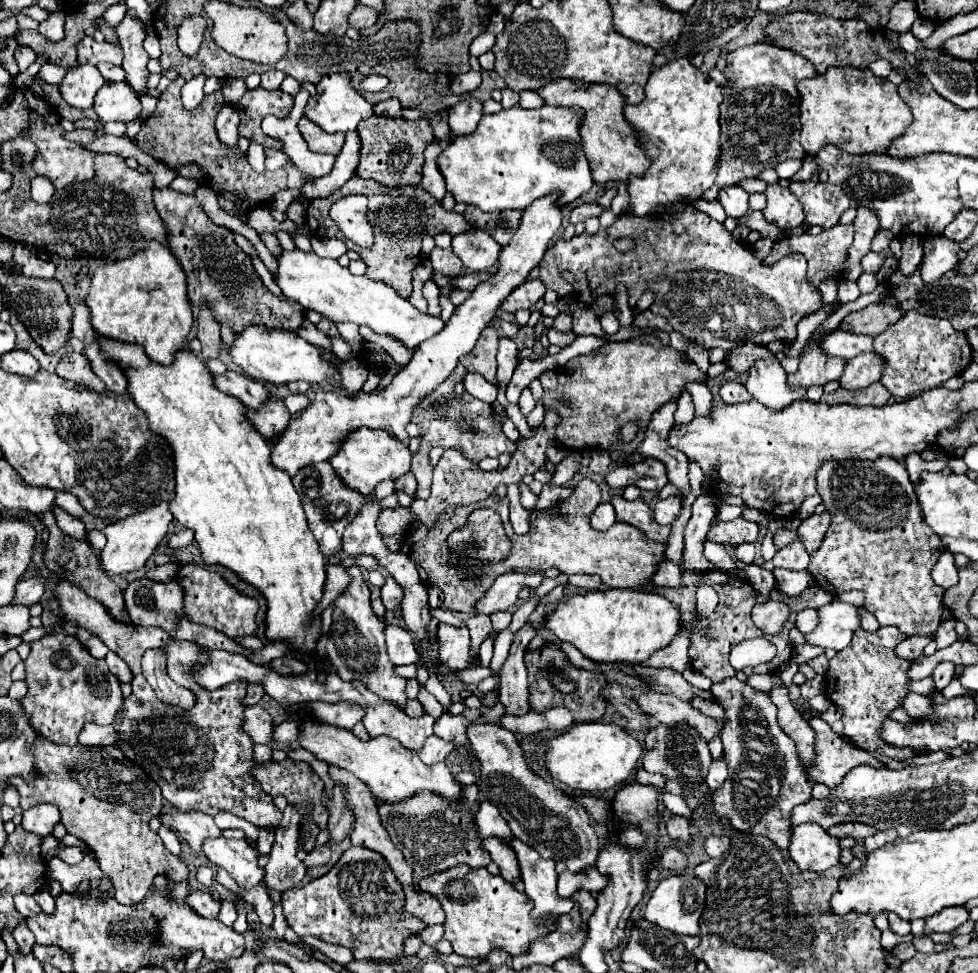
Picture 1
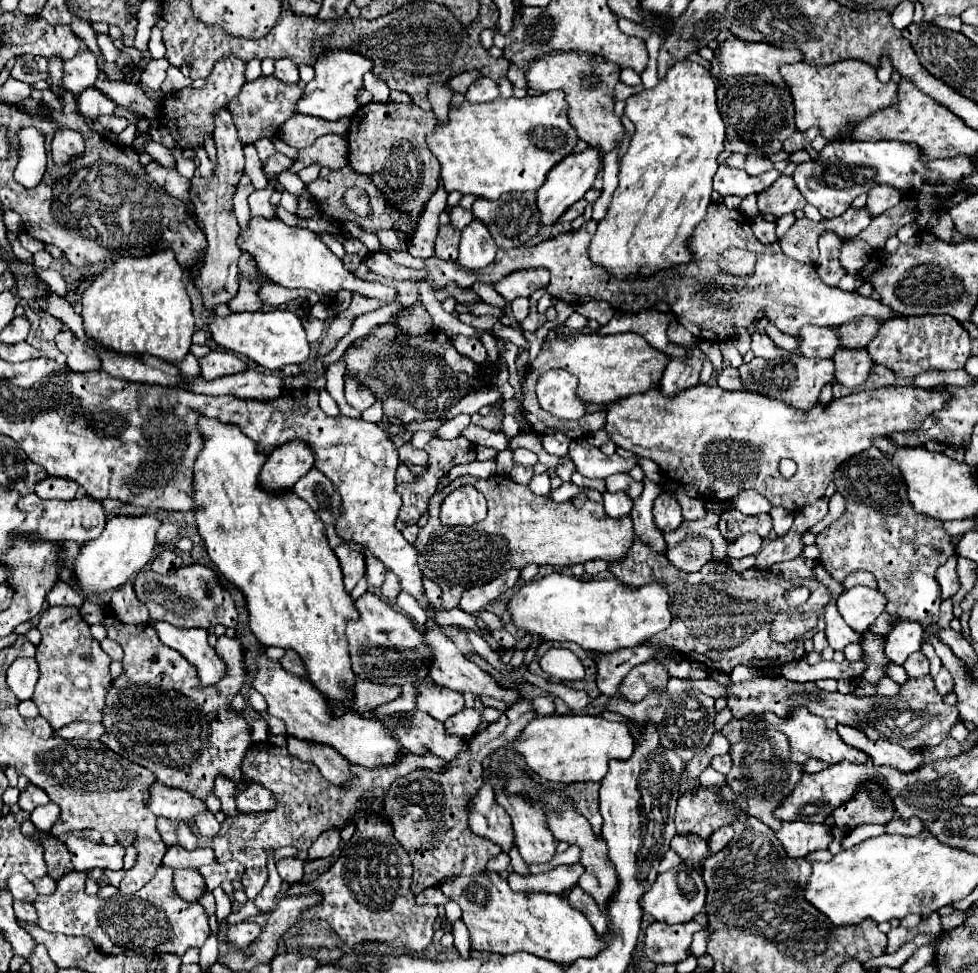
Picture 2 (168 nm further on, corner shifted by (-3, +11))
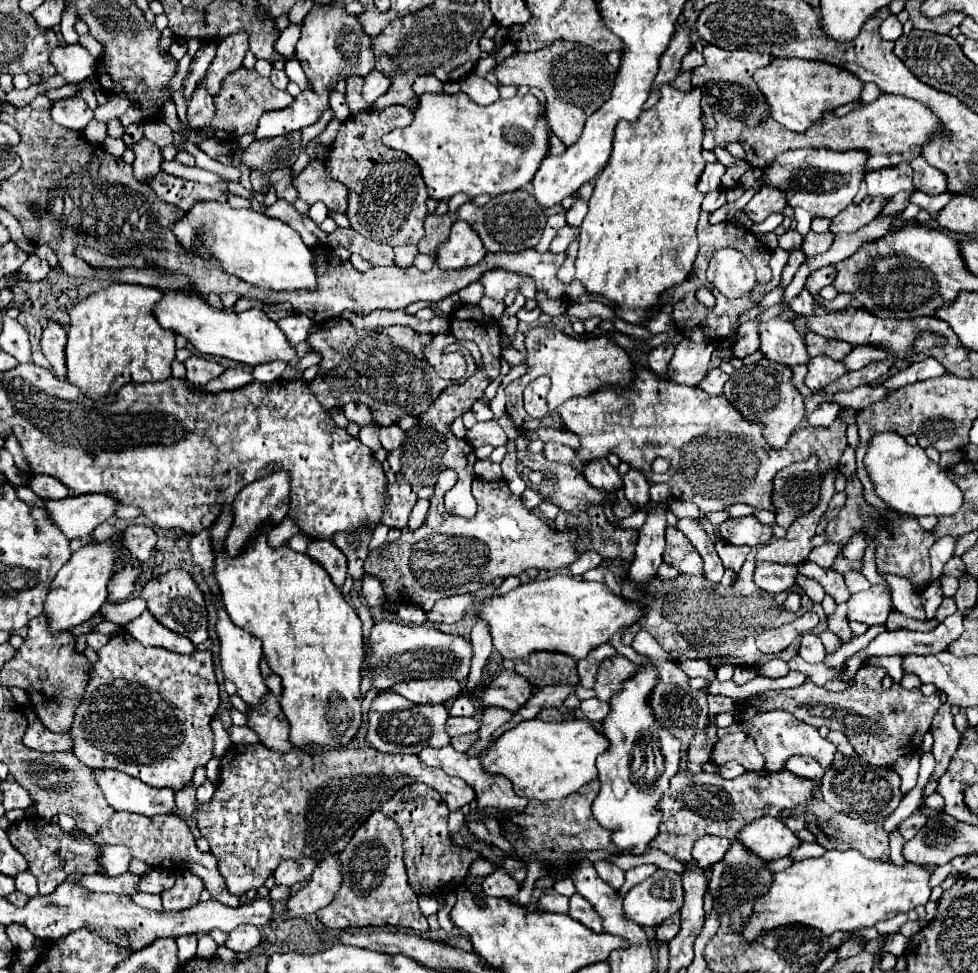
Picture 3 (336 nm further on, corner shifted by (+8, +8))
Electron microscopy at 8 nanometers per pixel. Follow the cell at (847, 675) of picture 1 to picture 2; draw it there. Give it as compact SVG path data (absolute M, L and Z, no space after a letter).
M863 632L861 634L861 648L863 648L863 662L865 662L865 672L861 674L861 680L869 682L869 684L877 684L883 676L885 676L885 670L887 670L887 656L883 652L883 646L885 646L885 636L879 636L879 634L873 634L873 632Z

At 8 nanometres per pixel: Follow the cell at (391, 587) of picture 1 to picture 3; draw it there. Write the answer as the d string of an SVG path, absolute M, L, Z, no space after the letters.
M372 575L362 577L362 595L370 607L384 605L384 589L380 587L378 579L372 579Z

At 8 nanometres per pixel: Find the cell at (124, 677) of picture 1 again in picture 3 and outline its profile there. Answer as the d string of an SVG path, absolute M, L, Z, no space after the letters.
M94 631L94 633L90 633L90 635L86 637L88 647L92 647L94 651L98 651L100 647L104 647L108 641L110 641L110 637L108 637L108 635L102 635L102 633L98 633L98 631Z

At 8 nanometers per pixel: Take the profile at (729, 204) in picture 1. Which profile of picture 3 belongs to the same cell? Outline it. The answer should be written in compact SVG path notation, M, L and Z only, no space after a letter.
M708 163L700 175L700 181L698 181L698 191L702 193L708 193L708 191L714 191L720 187L720 179L724 175L726 167L720 165L720 163Z

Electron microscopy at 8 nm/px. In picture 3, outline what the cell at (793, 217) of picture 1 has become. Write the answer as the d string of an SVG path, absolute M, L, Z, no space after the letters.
M760 187L754 197L746 203L744 213L752 223L762 223L770 213L782 213L786 207L784 191L776 191L772 187Z

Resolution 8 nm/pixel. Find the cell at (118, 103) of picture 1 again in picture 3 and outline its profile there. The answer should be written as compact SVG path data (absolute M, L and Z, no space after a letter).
M70 97L70 99L54 101L50 107L50 115L62 127L78 131L78 133L84 131L88 121L94 117L92 109L86 105L86 101L82 97Z

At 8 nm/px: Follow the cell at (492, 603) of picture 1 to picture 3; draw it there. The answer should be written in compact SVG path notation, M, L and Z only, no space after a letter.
M454 595L448 599L440 599L432 607L432 611L426 613L426 619L430 623L458 623L466 615L470 601L470 595Z

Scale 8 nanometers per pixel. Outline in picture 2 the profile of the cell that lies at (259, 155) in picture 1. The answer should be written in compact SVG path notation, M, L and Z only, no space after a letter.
M267 174L267 186L263 190L255 190L249 196L251 216L261 216L261 218L267 218L267 220L279 218L277 212L275 212L275 206L269 202L273 192L277 192L277 176L275 174Z

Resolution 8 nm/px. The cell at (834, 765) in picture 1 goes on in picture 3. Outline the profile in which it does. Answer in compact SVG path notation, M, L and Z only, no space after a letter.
M766 711L766 713L756 713L752 719L748 721L736 721L732 727L724 729L724 733L732 733L732 731L748 731L754 735L756 739L756 747L758 751L764 755L766 759L766 771L780 771L784 769L786 761L792 755L810 755L814 757L822 767L828 767L828 763L832 763L832 757L836 755L836 747L826 741L824 737L820 737L820 733L816 731L816 727L798 721L794 715L788 715L786 711Z

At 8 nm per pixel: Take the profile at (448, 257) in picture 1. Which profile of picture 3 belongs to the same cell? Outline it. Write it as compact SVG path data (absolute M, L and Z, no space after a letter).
M428 215L424 221L426 235L418 243L418 251L434 255L436 247L448 239L450 227L452 227L452 221L448 215Z

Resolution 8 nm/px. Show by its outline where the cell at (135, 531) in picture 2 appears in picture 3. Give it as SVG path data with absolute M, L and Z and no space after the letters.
M88 543L80 551L74 551L72 559L58 571L56 579L52 581L52 587L44 603L44 617L48 621L50 633L58 635L62 631L70 631L72 627L88 621L94 613L98 613L108 593L106 589L108 579L112 577L114 569L122 567L124 567L124 557L114 551L112 543L102 543L102 545Z

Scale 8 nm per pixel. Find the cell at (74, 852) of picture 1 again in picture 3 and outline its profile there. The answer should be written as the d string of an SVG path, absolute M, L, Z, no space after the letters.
M106 845L104 855L100 855L100 863L104 863L104 873L110 877L126 873L130 861L132 861L130 849L124 845Z

